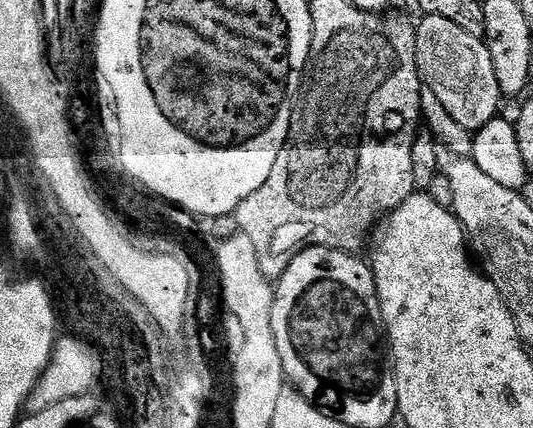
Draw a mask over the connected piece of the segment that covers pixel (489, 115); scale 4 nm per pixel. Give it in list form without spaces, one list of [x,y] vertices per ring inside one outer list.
[[[425,16],[416,23],[417,39],[417,71],[421,73],[421,81],[463,124],[463,128],[479,131],[495,117],[503,103],[503,95],[499,88],[499,80],[495,78],[495,64],[491,64],[491,52],[487,52],[484,41],[478,35],[459,28],[451,20],[443,20],[443,16]]]

